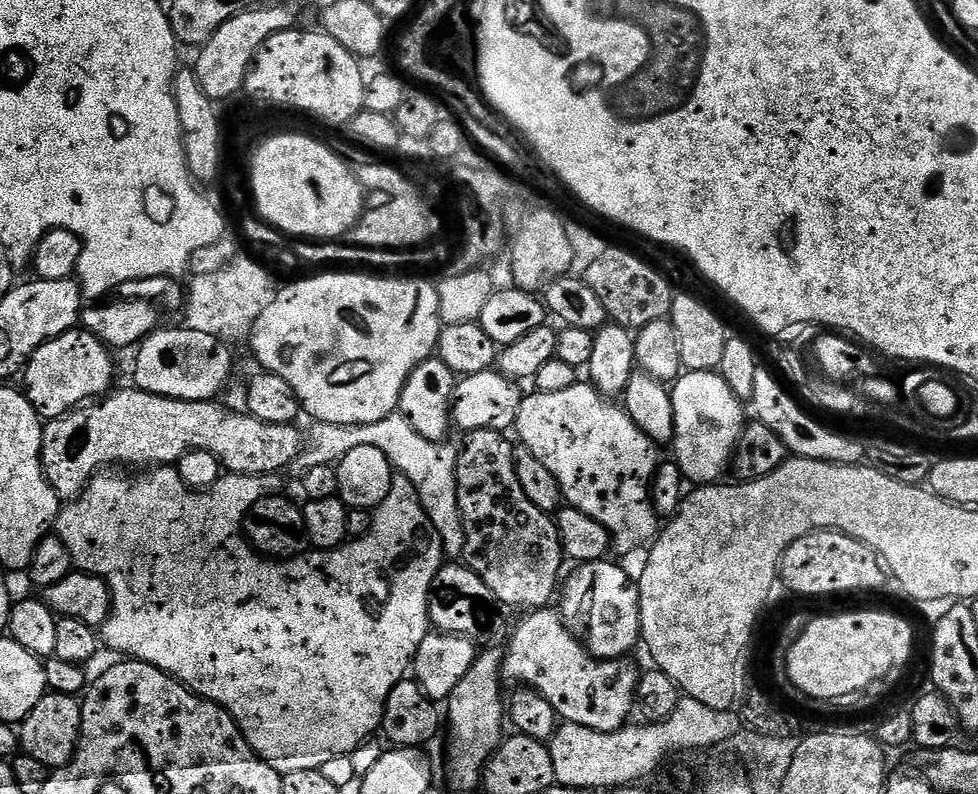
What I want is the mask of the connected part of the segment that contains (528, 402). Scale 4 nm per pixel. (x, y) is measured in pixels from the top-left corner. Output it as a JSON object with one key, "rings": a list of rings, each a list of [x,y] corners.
{"rings":[[[577,382],[574,386],[570,386],[566,390],[558,390],[558,394],[550,394],[549,392],[533,391],[532,396],[525,395],[520,401],[520,409],[516,415],[516,422],[514,425],[514,432],[520,435],[519,443],[523,447],[530,450],[530,454],[534,454],[534,458],[538,458],[538,462],[542,462],[542,466],[546,466],[546,470],[550,470],[550,474],[554,474],[554,478],[560,487],[561,497],[571,507],[578,511],[584,512],[590,519],[594,519],[600,523],[602,527],[607,529],[613,536],[612,542],[614,548],[620,552],[632,551],[640,540],[640,536],[644,536],[648,532],[650,520],[655,517],[655,509],[650,501],[650,485],[653,483],[654,477],[657,473],[658,465],[661,463],[662,456],[655,452],[654,443],[650,437],[645,434],[631,417],[628,416],[625,409],[619,403],[613,402],[611,399],[605,398],[601,395],[599,389],[588,382]]]}

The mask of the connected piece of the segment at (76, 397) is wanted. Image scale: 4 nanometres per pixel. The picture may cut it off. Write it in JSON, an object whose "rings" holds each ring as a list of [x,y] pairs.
{"rings":[[[88,330],[80,331],[63,332],[58,338],[48,340],[26,361],[23,387],[28,401],[42,418],[59,418],[93,398],[103,397],[113,387],[112,352],[99,336]]]}

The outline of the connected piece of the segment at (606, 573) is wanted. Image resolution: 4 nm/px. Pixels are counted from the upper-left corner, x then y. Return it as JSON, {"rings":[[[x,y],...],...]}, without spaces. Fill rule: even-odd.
{"rings":[[[605,558],[598,561],[581,563],[573,567],[572,577],[568,581],[565,579],[562,584],[562,596],[564,592],[564,601],[558,605],[561,613],[569,612],[572,616],[581,616],[584,619],[584,628],[588,631],[588,640],[586,647],[597,660],[618,660],[627,657],[627,652],[635,644],[641,643],[640,635],[640,589],[637,581],[632,580],[616,564],[611,564],[611,559]]]}

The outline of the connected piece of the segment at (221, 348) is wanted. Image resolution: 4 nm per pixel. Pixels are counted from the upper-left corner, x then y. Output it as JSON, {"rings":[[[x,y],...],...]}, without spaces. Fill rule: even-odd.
{"rings":[[[185,326],[158,330],[146,337],[136,358],[135,384],[139,391],[172,400],[213,401],[232,370],[234,356],[220,339]]]}

